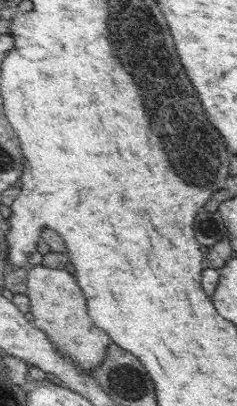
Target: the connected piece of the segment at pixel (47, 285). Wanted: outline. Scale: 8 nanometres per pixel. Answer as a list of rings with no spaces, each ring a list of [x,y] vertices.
[[[46,264],[27,266],[27,298],[30,301],[33,324],[46,333],[64,359],[84,375],[93,372],[107,359],[108,347],[114,343],[87,315],[87,300],[77,279],[64,269],[46,267]]]

